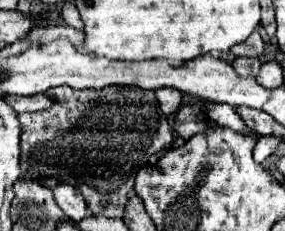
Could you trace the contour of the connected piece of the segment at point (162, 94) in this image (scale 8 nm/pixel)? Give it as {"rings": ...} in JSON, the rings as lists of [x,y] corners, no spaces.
{"rings":[[[159,88],[157,92],[157,100],[159,100],[159,106],[165,114],[175,114],[181,106],[181,100],[183,100],[183,94],[179,90],[171,90],[171,88]]]}

